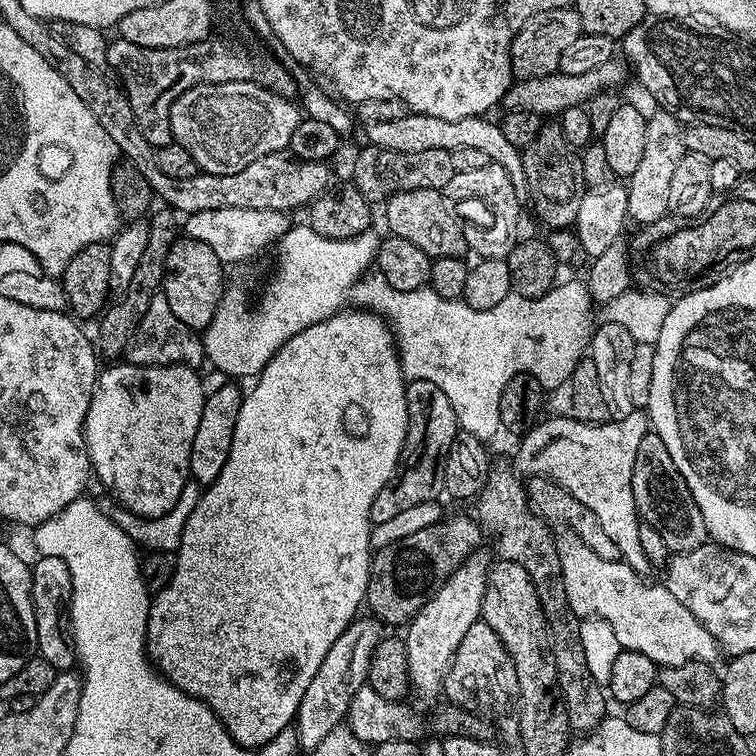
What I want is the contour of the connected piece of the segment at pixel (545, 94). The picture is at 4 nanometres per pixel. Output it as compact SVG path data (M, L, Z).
M613 58L602 62L602 66L596 67L595 70L588 70L586 74L566 74L558 71L551 72L548 76L539 76L529 80L517 79L509 88L508 93L504 95L502 104L505 109L513 112L533 112L541 118L552 118L565 112L568 108L587 105L590 99L599 92L619 89L619 84L627 76L630 76L630 72L625 61Z

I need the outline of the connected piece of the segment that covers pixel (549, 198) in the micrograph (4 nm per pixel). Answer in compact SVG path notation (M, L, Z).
M544 122L541 123L538 130L538 138L534 138L534 142L530 142L530 146L523 149L522 153L525 178L528 180L527 191L530 193L530 199L532 198L533 202L536 203L537 218L548 227L548 230L571 229L578 218L578 206L586 191L582 162L577 149L570 147L566 138L562 138L559 123Z

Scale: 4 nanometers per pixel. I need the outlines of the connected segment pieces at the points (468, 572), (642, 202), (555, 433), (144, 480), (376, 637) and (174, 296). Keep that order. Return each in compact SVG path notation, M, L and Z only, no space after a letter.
M477 550L450 574L446 582L418 610L418 614L407 625L408 634L403 637L405 653L408 655L408 674L411 691L420 696L440 696L444 686L444 673L452 665L458 642L462 642L466 630L481 619L482 598L486 594L486 578L490 559L484 550Z
M656 110L656 113L651 113L646 122L646 147L638 170L634 170L634 174L626 184L629 221L637 220L640 226L647 226L669 215L670 181L673 180L674 170L684 157L685 151L684 128L681 121L667 110Z
M635 410L621 420L609 419L603 424L588 427L568 414L546 420L523 433L521 440L524 441L514 459L517 473L528 478L547 478L578 498L578 502L582 502L582 506L586 506L586 510L590 510L590 514L602 522L602 530L606 530L610 542L618 546L620 560L628 563L625 565L631 571L647 573L650 565L638 540L641 521L632 489L634 454L638 454L638 446L650 430L647 415Z
M116 362L113 368L108 368L99 373L96 378L96 389L90 402L90 410L86 414L84 423L84 441L88 446L88 454L92 457L92 466L95 479L100 479L105 484L115 503L136 515L157 517L166 515L178 502L182 494L183 486L190 480L189 468L191 466L191 452L194 446L195 435L198 434L198 424L202 420L203 404L206 397L206 389L200 385L197 369L185 368L182 364L171 364L170 366L142 366L141 364L130 364L127 362Z
M359 617L348 625L347 630L339 636L326 654L314 681L307 687L294 721L303 751L314 750L329 732L339 727L347 717L350 702L353 701L358 690L367 685L373 652L384 634L382 630L384 628L381 621L375 617Z
M177 238L168 250L162 285L162 294L166 302L170 302L170 310L174 310L174 315L186 322L186 326L197 330L207 328L226 291L224 272L225 265L220 263L218 254L214 254L206 242Z

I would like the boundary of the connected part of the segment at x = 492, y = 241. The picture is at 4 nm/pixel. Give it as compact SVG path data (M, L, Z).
M488 163L478 170L466 170L456 172L454 178L450 178L446 189L446 196L449 201L455 200L481 200L488 207L488 212L492 215L492 221L479 228L476 224L468 224L464 230L464 237L469 249L477 257L485 260L503 260L512 253L512 249L518 243L516 227L520 224L520 204L521 197L516 196L515 188L510 177L502 166Z

